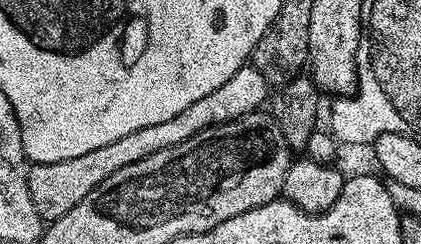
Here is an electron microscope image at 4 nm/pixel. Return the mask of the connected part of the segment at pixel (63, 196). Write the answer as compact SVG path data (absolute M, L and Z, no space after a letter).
M246 63L223 87L216 91L211 91L211 95L203 95L191 107L186 107L184 111L179 111L179 115L167 119L167 123L155 123L155 127L142 127L131 135L119 139L119 143L107 143L107 147L99 147L99 151L91 151L88 155L79 155L79 159L63 159L63 163L39 163L30 164L27 172L29 175L29 190L31 199L39 211L39 215L46 221L54 221L75 203L82 201L103 179L111 179L115 171L123 171L123 167L131 167L131 163L139 163L139 159L147 159L147 155L155 155L155 151L167 151L167 147L175 147L175 143L183 143L199 131L203 131L212 125L227 123L231 119L239 119L248 113L256 113L262 108L261 105L270 100L271 83L266 77L253 68L252 64Z

